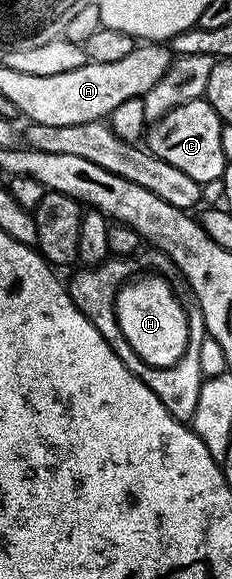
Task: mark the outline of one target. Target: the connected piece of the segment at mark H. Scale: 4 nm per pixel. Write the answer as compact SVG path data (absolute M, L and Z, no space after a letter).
M158 274L148 275L120 287L115 299L116 319L125 339L142 361L153 367L170 367L186 351L187 317L172 284Z

